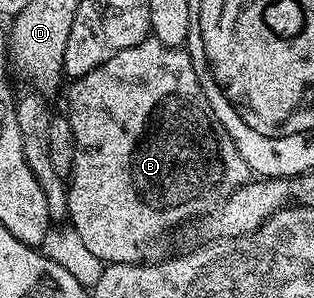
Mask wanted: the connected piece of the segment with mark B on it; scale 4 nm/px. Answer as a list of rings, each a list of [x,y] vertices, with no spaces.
[[[148,38],[129,50],[121,50],[121,54],[113,54],[109,62],[97,66],[89,74],[72,79],[70,83],[66,111],[73,126],[75,165],[67,184],[67,220],[78,237],[85,242],[86,249],[95,254],[104,265],[133,264],[142,261],[143,251],[146,250],[150,240],[157,239],[162,232],[169,231],[174,224],[179,224],[190,216],[199,216],[202,212],[213,211],[222,200],[224,203],[242,184],[252,179],[251,167],[247,165],[245,158],[241,158],[233,138],[229,138],[225,126],[221,126],[217,114],[211,109],[211,104],[203,93],[201,82],[193,70],[191,55],[183,48],[167,48],[160,40]]]

